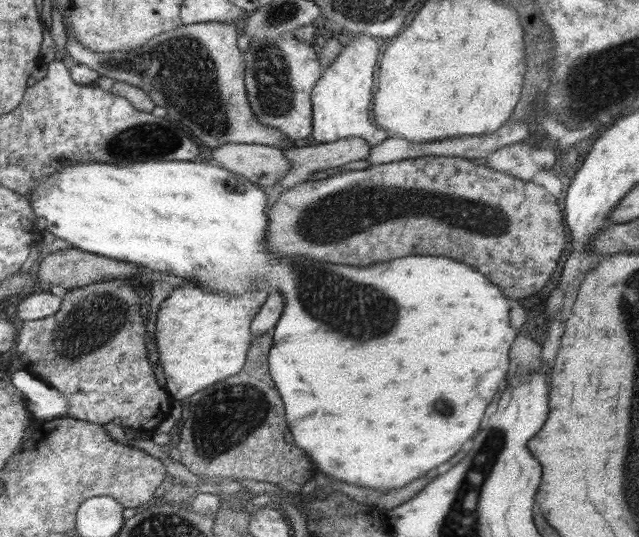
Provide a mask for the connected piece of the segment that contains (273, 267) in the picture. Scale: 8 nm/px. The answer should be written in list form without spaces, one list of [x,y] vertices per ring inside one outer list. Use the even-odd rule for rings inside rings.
[[[89,161],[67,166],[65,170],[59,170],[43,177],[41,182],[37,182],[36,188],[37,190],[32,190],[33,194],[29,193],[28,200],[32,203],[33,210],[37,210],[35,212],[37,214],[37,226],[42,231],[47,230],[47,232],[55,234],[55,237],[68,242],[71,247],[110,259],[117,258],[121,262],[137,264],[138,267],[150,268],[157,273],[173,274],[173,276],[181,276],[185,280],[191,278],[193,281],[197,281],[201,287],[211,289],[215,293],[241,295],[242,292],[257,288],[257,286],[281,291],[285,297],[284,312],[273,330],[273,333],[277,334],[277,342],[273,341],[273,352],[269,353],[268,366],[271,368],[272,379],[277,382],[277,390],[281,390],[281,398],[285,398],[285,406],[289,410],[289,426],[293,426],[297,446],[301,446],[305,450],[305,454],[309,454],[309,458],[313,458],[313,462],[317,462],[317,468],[323,474],[335,476],[335,478],[349,482],[349,484],[379,490],[379,492],[387,492],[391,488],[401,488],[401,486],[421,478],[425,472],[429,472],[429,470],[445,464],[449,458],[453,458],[459,452],[459,448],[479,430],[481,420],[485,416],[485,408],[489,406],[493,396],[499,392],[501,382],[505,380],[505,374],[509,368],[509,350],[511,350],[511,344],[515,340],[515,330],[511,328],[511,322],[509,322],[509,308],[511,306],[507,304],[505,296],[499,292],[499,288],[495,284],[491,284],[483,274],[475,272],[473,268],[469,268],[465,264],[459,264],[459,262],[449,260],[449,258],[407,256],[407,258],[397,258],[391,262],[375,264],[369,268],[355,268],[355,266],[339,266],[333,262],[295,261],[293,256],[281,258],[279,254],[273,254],[269,250],[267,241],[269,216],[265,216],[265,204],[267,204],[265,192],[261,192],[255,183],[251,184],[251,180],[245,178],[244,175],[237,176],[233,171],[225,170],[224,167],[217,168],[217,166],[199,164],[199,162],[145,161],[119,168],[117,164],[101,164],[101,162]],[[329,298],[335,298],[339,302],[339,308],[329,306]],[[319,404],[325,404],[325,408],[323,410],[317,408]]]

